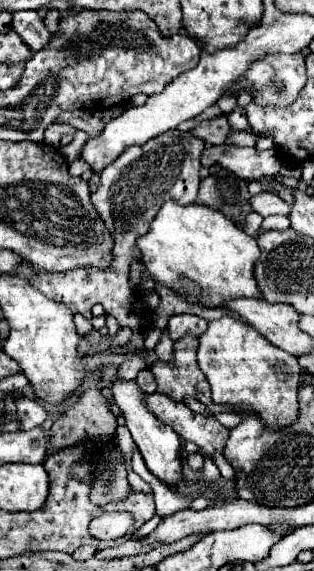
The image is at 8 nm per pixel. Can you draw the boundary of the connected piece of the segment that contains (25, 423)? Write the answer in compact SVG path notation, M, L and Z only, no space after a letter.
M26 395L16 397L16 409L18 409L18 417L20 417L20 429L32 429L32 427L44 423L44 419L46 419L44 407L36 399L30 399Z

